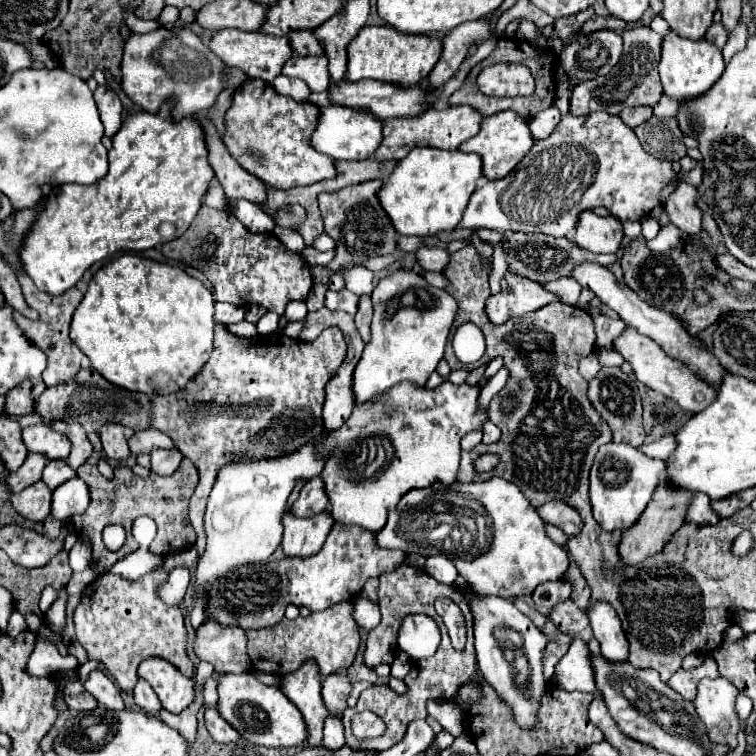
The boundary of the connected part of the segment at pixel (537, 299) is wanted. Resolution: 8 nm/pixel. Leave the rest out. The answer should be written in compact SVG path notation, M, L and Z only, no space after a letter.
M505 274L505 290L487 300L487 316L493 324L507 322L513 316L523 316L527 312L539 310L541 306L559 300L553 292L545 290L539 282L529 282L529 278L517 278L517 274Z

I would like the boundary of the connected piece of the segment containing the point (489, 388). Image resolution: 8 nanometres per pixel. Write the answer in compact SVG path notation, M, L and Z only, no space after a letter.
M501 368L485 386L481 386L481 396L479 396L479 410L485 410L489 406L489 400L505 386L507 380L507 368Z

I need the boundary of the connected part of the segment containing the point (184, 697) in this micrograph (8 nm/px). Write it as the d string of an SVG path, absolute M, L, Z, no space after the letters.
M147 658L137 670L137 676L147 680L159 696L165 710L181 714L195 698L191 678L183 676L173 664L161 658Z

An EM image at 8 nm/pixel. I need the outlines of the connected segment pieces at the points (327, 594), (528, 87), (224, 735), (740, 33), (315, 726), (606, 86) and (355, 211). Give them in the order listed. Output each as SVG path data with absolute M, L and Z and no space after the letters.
M335 524L333 530L329 532L327 540L325 540L325 546L315 556L309 556L309 558L281 558L281 560L275 560L275 562L265 562L265 564L255 564L255 566L241 566L241 570L233 570L233 572L225 574L225 578L219 578L217 586L213 586L213 590L209 590L209 594L207 594L205 620L215 620L215 622L227 624L227 626L241 626L243 630L267 628L267 626L273 626L273 624L281 622L287 604L303 606L303 608L309 608L311 612L325 610L333 604L355 598L363 590L363 584L369 578L379 578L381 574L395 570L403 560L405 560L405 552L379 548L377 542L375 542L375 532L369 532L369 530L363 530L363 528L357 528L357 526Z
M495 64L479 72L477 86L485 96L513 98L533 94L535 80L533 74L529 74L529 68L521 64Z
M215 708L205 710L205 726L215 742L229 744L229 742L237 742L237 738L241 738L241 734L237 734L237 730L229 722L225 722Z
M739 22L739 24L733 28L733 32L729 34L729 40L727 40L725 48L723 48L723 58L725 58L725 62L729 62L729 60L733 58L733 54L737 54L739 50L745 48L747 36L749 36L749 34L747 34L747 24Z
M305 662L299 670L281 678L283 694L299 708L307 726L307 740L305 746L321 746L323 738L323 724L329 712L321 702L321 682L319 670L313 662Z
M647 26L625 30L623 32L625 50L621 60L613 66L613 70L607 76L575 84L569 100L571 114L581 116L597 110L607 114L619 114L627 106L655 106L663 94L663 86L657 74L657 64L661 58L661 40L663 38Z
M369 180L361 182L349 188L343 188L339 192L323 192L319 194L319 208L325 220L325 232L337 242L335 248L335 260L327 264L323 270L311 270L315 282L329 282L331 270L339 270L347 262L363 262L371 256L383 256L395 252L395 236L397 232L391 226L389 216L383 212L379 200L377 200L377 190L381 188L381 180Z

